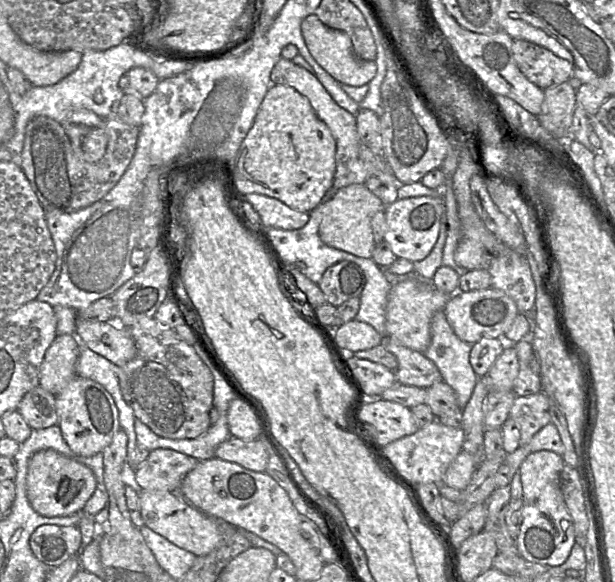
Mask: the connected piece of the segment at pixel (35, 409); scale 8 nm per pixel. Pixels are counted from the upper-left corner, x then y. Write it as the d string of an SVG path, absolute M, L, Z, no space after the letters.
M39 385L23 396L18 411L32 430L58 424L56 396Z

